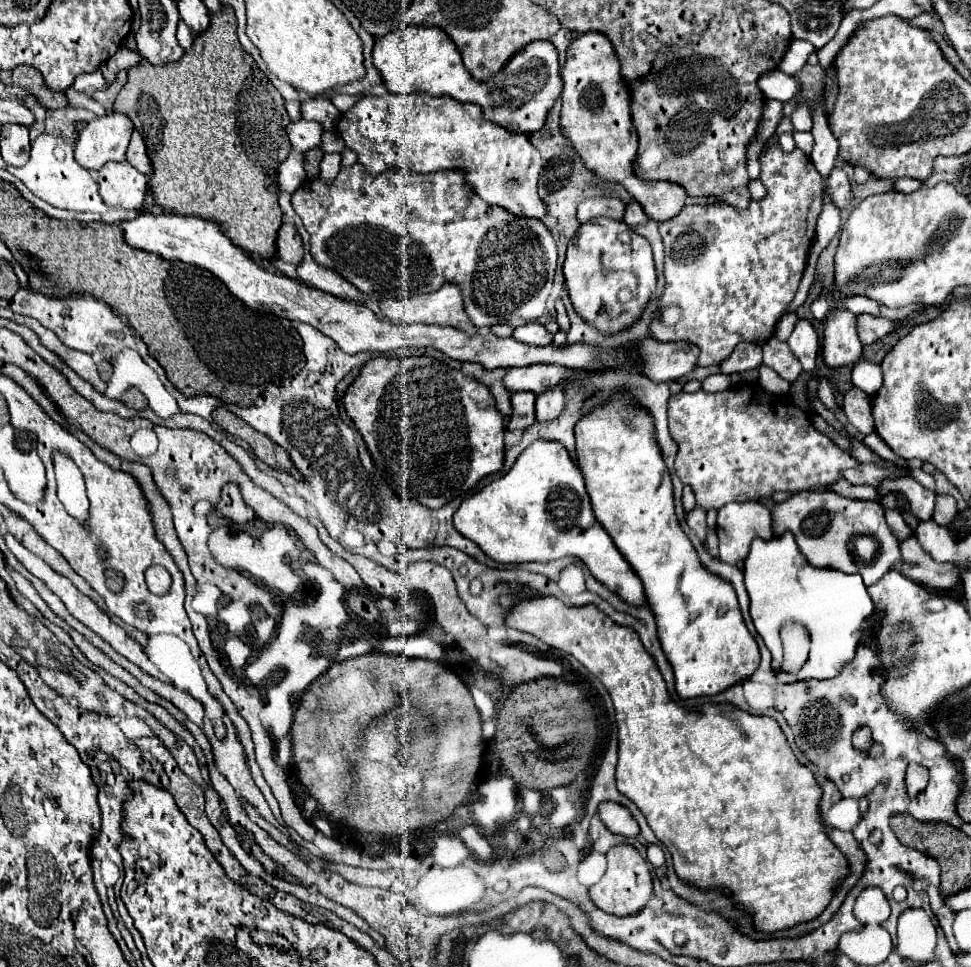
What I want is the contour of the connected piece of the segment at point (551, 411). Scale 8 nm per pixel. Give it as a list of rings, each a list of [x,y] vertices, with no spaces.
[[[560,387],[536,397],[536,421],[552,421],[564,409],[564,393]]]

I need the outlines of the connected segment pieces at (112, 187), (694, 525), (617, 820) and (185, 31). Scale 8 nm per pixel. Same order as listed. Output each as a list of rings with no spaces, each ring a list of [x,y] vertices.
[[[106,163],[98,171],[100,197],[110,207],[140,209],[148,193],[148,177],[140,175],[130,163]]]
[[[696,507],[686,515],[686,521],[690,529],[698,535],[698,539],[704,543],[706,541],[706,511],[702,507]]]
[[[602,803],[598,815],[600,815],[602,823],[616,835],[638,837],[638,833],[640,833],[638,823],[632,819],[632,815],[628,815],[626,807],[616,807],[616,803]]]
[[[178,25],[178,43],[180,43],[180,47],[184,49],[184,51],[188,51],[190,47],[192,47],[192,43],[194,43],[194,37],[192,37],[192,31],[188,29],[188,25]]]

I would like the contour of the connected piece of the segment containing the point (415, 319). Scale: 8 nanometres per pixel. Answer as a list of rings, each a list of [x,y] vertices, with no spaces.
[[[444,283],[438,291],[432,295],[420,295],[412,299],[384,299],[380,301],[380,309],[384,317],[388,317],[394,323],[432,323],[432,325],[452,325],[462,329],[466,335],[474,335],[476,327],[472,325],[470,317],[464,313],[464,299],[462,291],[456,283]]]

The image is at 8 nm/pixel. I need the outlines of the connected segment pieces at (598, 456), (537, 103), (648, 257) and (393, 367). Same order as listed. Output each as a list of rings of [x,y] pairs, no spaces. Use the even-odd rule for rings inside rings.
[[[620,393],[612,397],[608,403],[598,405],[592,413],[584,415],[576,425],[576,451],[578,451],[578,467],[584,475],[588,495],[592,499],[592,509],[598,523],[606,529],[606,533],[614,539],[616,547],[622,555],[626,555],[628,563],[636,571],[636,575],[644,583],[644,591],[648,597],[648,605],[656,617],[658,637],[674,669],[674,685],[680,699],[694,699],[706,695],[718,695],[734,687],[736,683],[746,681],[760,665],[760,651],[746,629],[742,619],[736,591],[732,591],[730,583],[724,579],[716,579],[710,571],[704,571],[690,539],[682,531],[676,515],[674,515],[674,497],[672,497],[672,481],[670,473],[662,461],[660,449],[654,439],[652,417],[630,405],[630,399]]]
[[[406,27],[392,31],[374,41],[372,63],[380,71],[384,87],[390,93],[430,93],[450,95],[462,103],[476,103],[482,107],[484,117],[520,133],[538,131],[546,115],[562,93],[562,79],[558,67],[558,51],[550,41],[532,41],[518,51],[492,79],[476,83],[462,63],[462,55],[438,27]]]
[[[594,217],[580,225],[568,243],[564,279],[578,315],[602,333],[616,333],[634,323],[656,289],[650,243],[624,221]]]
[[[422,355],[422,357],[372,357],[362,365],[360,375],[346,389],[346,393],[342,397],[342,405],[346,409],[346,415],[352,419],[356,431],[362,435],[378,473],[386,479],[386,483],[394,489],[394,493],[400,499],[418,501],[418,503],[422,503],[430,509],[440,509],[446,503],[454,501],[456,497],[474,489],[480,479],[484,479],[492,473],[498,473],[502,469],[502,461],[504,461],[504,419],[502,419],[500,411],[496,411],[494,399],[490,399],[490,395],[492,393],[488,391],[488,387],[482,385],[480,381],[476,381],[474,377],[464,375],[460,369],[454,369],[454,367],[450,367],[450,365],[446,365],[438,359],[426,357],[426,355]]]

